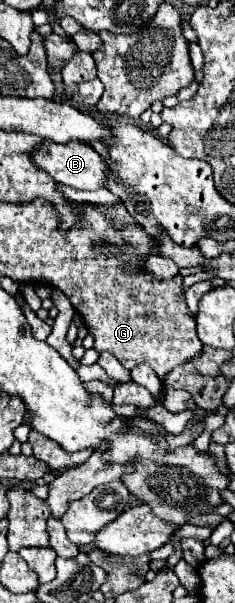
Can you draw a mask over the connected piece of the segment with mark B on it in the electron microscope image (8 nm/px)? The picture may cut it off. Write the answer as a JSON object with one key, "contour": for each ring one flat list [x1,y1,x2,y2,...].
{"contour":[[43,140,43,144,31,150,31,160,33,164,37,164,39,170,47,172,57,184,65,184,75,190,97,190,103,188,107,180,105,162,97,158,97,152,93,152,93,148,89,148,87,144,77,144,77,140,69,140,67,144,55,144,51,140]]}

